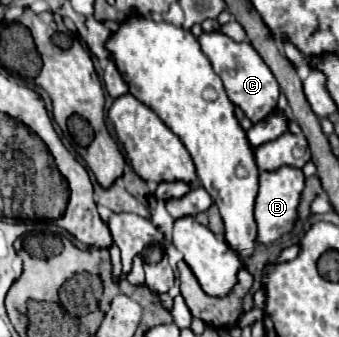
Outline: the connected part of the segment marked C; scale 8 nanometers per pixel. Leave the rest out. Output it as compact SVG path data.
M220 31L202 33L198 37L198 41L202 45L202 51L210 59L216 75L222 79L230 101L234 105L238 105L252 123L262 121L266 115L270 115L276 109L280 87L278 87L270 67L266 67L266 63L262 63L262 57L254 51L254 47L250 47L248 41L236 43L236 41L232 41L228 35L224 35Z

